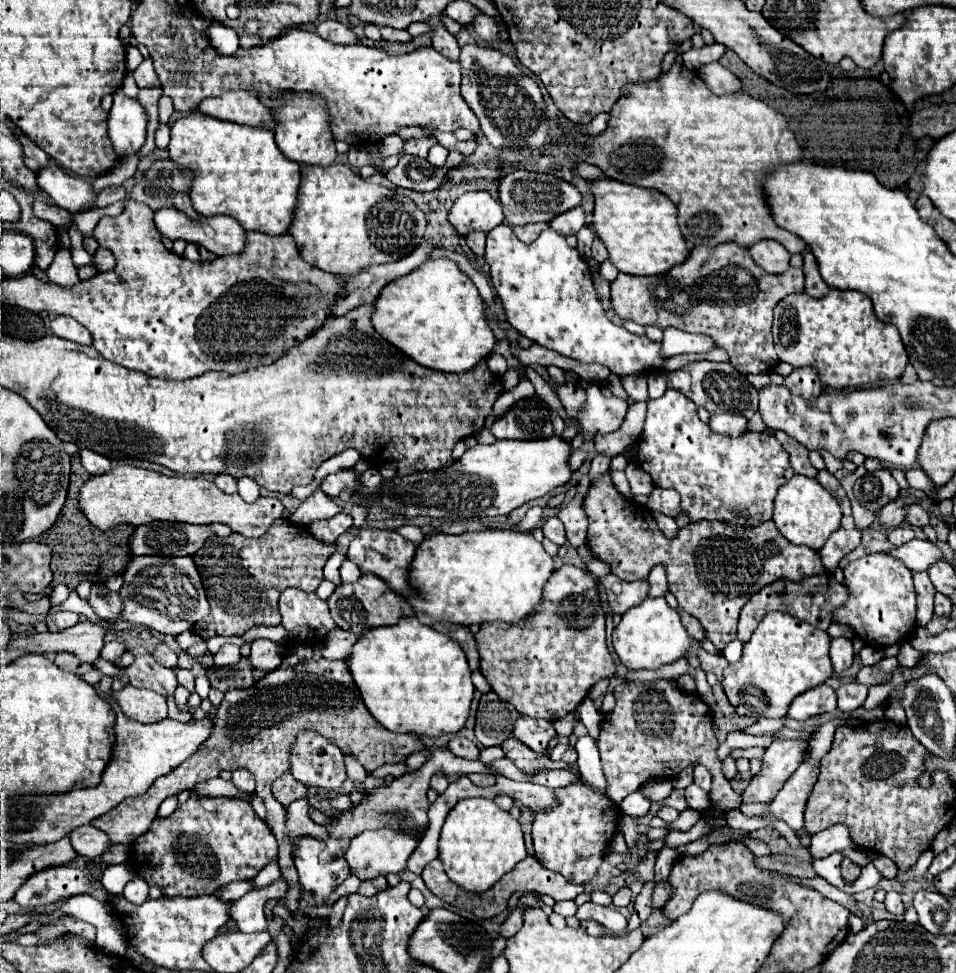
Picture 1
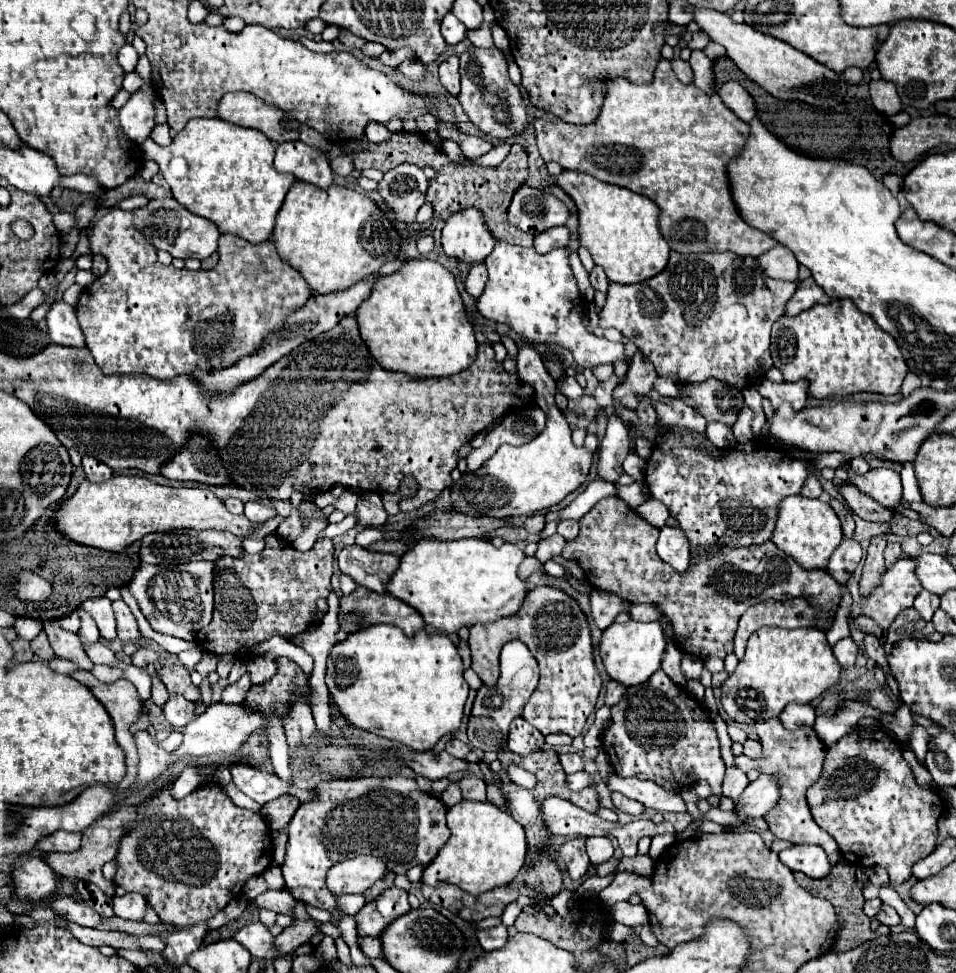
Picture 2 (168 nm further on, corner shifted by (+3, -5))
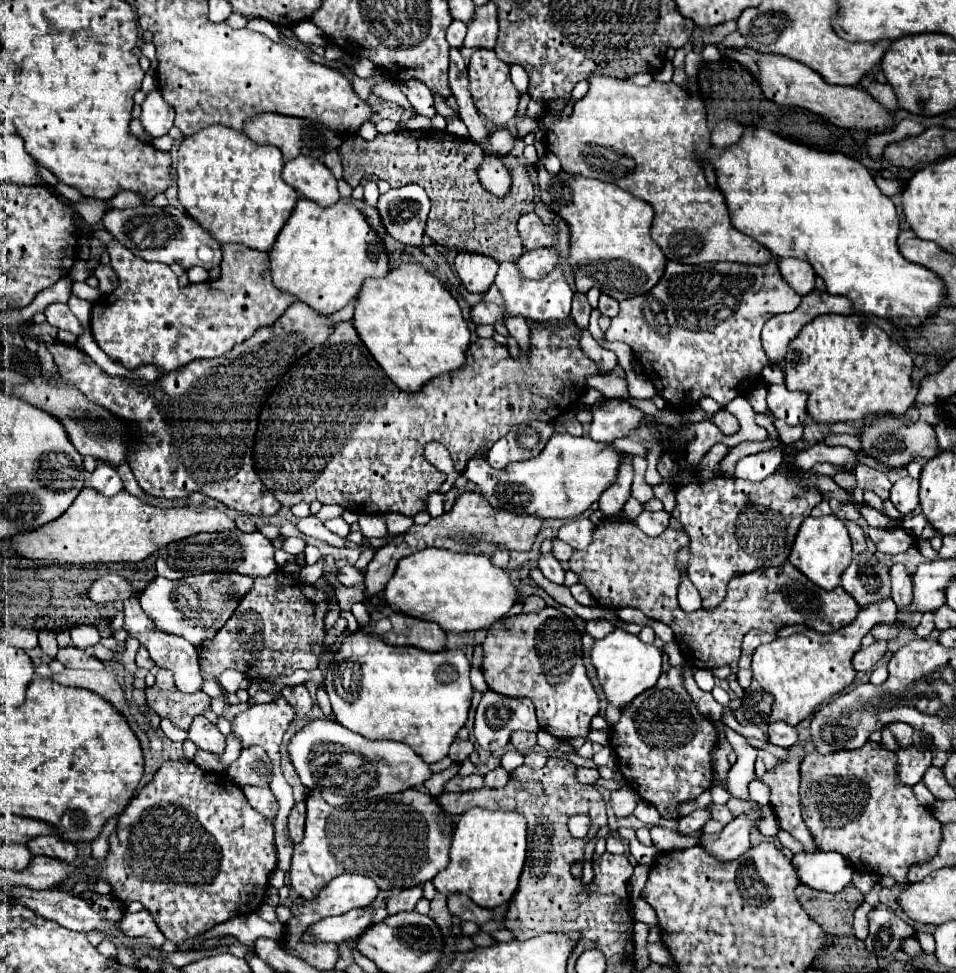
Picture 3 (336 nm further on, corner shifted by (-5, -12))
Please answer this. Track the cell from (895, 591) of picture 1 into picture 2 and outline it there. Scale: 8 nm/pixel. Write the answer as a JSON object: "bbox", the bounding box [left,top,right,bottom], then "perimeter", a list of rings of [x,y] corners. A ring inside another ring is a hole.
{"bbox":[861,558,923,630],"perimeter":[[[901,558],[881,574],[881,584],[867,596],[861,596],[861,614],[875,620],[883,630],[907,608],[923,590],[915,576],[915,560]]]}

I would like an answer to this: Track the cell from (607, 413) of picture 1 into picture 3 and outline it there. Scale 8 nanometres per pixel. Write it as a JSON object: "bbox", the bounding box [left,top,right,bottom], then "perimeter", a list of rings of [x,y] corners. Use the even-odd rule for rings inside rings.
{"bbox":[599,457,633,517],"perimeter":[[[625,457],[623,463],[621,463],[621,469],[619,469],[619,477],[617,477],[617,483],[613,483],[601,497],[599,497],[599,509],[611,517],[611,515],[617,515],[623,505],[627,503],[627,499],[631,497],[631,481],[633,481],[633,467],[629,463],[629,459]]]}

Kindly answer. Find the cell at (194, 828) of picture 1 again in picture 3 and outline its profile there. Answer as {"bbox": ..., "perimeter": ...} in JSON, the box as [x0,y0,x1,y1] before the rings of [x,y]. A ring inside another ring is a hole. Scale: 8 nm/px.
{"bbox":[79,761,277,943],"perimeter":[[[165,761],[119,815],[117,829],[109,837],[109,853],[99,869],[95,867],[95,859],[89,857],[79,871],[87,877],[107,881],[111,895],[125,907],[131,901],[141,901],[161,933],[169,941],[181,943],[237,915],[255,913],[265,901],[269,875],[275,867],[277,847],[273,819],[257,813],[243,791],[225,773],[203,771],[191,761]]]}

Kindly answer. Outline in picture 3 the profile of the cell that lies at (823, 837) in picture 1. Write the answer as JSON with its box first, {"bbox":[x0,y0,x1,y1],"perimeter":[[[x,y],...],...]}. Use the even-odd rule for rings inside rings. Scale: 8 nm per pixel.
{"bbox":[793,853,855,893],"perimeter":[[[797,853],[793,857],[793,867],[803,885],[827,893],[839,893],[855,871],[839,853]]]}

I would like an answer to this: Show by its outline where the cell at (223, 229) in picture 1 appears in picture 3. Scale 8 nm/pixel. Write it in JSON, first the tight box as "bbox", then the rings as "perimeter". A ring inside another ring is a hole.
{"bbox":[103,205,221,269],"perimeter":[[[139,205],[131,209],[111,209],[103,215],[103,229],[111,233],[115,241],[133,251],[133,255],[145,261],[157,261],[165,265],[179,263],[183,269],[193,265],[201,265],[205,269],[213,269],[221,263],[221,245],[189,215],[175,207],[153,207]]]}

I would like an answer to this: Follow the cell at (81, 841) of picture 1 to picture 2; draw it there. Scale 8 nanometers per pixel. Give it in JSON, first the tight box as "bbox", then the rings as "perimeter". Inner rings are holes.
{"bbox":[37,832,81,852],"perimeter":[[[53,832],[41,844],[37,844],[37,850],[43,852],[75,852],[81,846],[81,834],[79,832]]]}

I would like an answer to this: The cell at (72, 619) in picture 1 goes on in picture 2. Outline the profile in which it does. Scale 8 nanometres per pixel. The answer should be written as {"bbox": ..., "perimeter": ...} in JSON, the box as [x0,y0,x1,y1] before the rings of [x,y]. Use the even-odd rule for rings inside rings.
{"bbox":[43,620,93,670],"perimeter":[[[45,620],[43,622],[43,630],[49,636],[51,648],[55,650],[55,654],[59,658],[67,658],[67,660],[79,664],[83,670],[91,670],[93,668],[93,662],[89,660],[89,656],[85,654],[83,646],[79,644],[77,634],[63,630],[59,626],[59,620]]]}

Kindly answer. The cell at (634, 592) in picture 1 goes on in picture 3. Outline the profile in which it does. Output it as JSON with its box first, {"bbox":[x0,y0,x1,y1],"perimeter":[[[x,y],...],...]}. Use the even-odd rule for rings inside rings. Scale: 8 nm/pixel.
{"bbox":[585,621,615,639],"perimeter":[[[589,621],[589,623],[585,623],[585,633],[589,633],[593,639],[603,639],[613,629],[615,627],[609,621]]]}

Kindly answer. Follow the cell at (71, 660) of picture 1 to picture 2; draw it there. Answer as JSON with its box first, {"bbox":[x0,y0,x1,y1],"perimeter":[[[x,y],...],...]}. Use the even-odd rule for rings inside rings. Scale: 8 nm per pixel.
{"bbox":[31,632,57,662],"perimeter":[[[41,632],[33,642],[31,642],[31,650],[43,660],[43,662],[51,662],[53,658],[57,658],[55,656],[55,652],[53,652],[53,648],[49,646],[49,640],[47,640],[47,636]]]}

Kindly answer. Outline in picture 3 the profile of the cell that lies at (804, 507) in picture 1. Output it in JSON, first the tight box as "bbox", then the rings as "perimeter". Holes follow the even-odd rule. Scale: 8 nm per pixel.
{"bbox":[789,515,853,591],"perimeter":[[[835,515],[809,517],[809,519],[805,519],[805,523],[801,525],[801,529],[797,533],[795,545],[789,555],[789,563],[793,563],[815,585],[829,591],[841,583],[841,575],[849,567],[851,555],[853,555],[851,539],[847,535],[847,527],[841,519],[837,519]]]}

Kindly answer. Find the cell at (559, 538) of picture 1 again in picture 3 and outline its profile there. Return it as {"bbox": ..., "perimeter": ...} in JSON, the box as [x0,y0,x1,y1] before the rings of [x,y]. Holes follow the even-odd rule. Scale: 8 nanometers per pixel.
{"bbox":[553,539,573,561],"perimeter":[[[553,539],[553,555],[555,555],[557,561],[569,561],[571,553],[573,553],[573,549],[567,543],[563,543],[559,539]]]}

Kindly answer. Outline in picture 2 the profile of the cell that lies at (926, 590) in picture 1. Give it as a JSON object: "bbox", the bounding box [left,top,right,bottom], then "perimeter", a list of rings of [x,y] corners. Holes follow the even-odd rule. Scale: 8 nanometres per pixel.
{"bbox":[913,590,939,622],"perimeter":[[[921,590],[921,592],[917,594],[917,598],[915,598],[913,608],[919,612],[919,616],[921,616],[925,622],[931,622],[933,612],[939,608],[939,596],[933,596],[931,592]]]}

